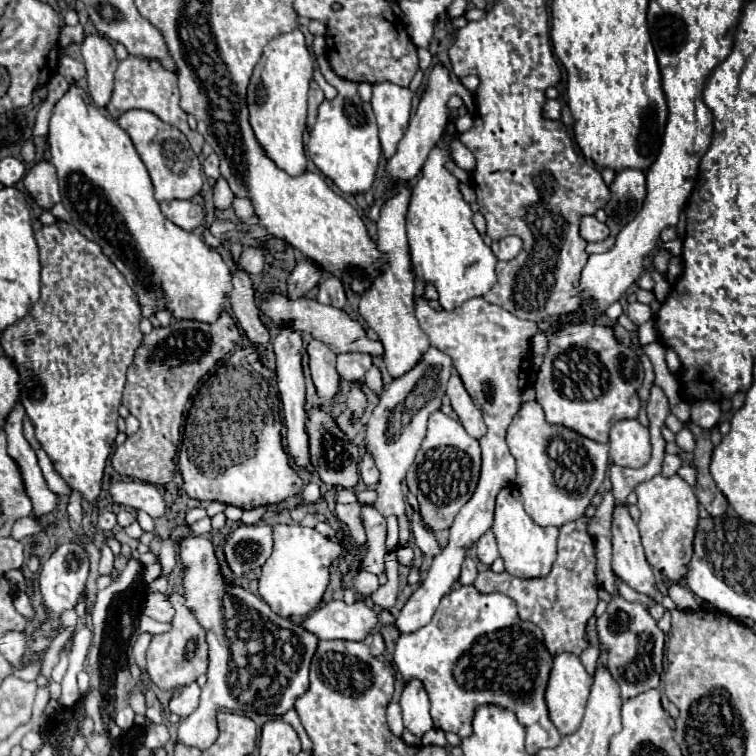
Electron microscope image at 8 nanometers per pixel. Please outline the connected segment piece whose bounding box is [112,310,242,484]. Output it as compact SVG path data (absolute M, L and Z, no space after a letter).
M224 310L220 318L214 324L204 324L198 320L174 320L166 328L154 328L148 336L142 338L140 348L134 352L134 364L128 370L126 376L126 386L124 386L124 396L122 404L130 410L132 416L138 418L140 430L132 436L126 438L122 446L118 446L112 454L112 468L120 476L128 476L132 480L142 480L142 482L156 482L156 484L166 484L172 480L174 472L174 456L178 450L180 442L180 424L182 424L182 412L184 406L190 398L190 392L198 384L198 380L208 374L210 370L216 368L218 360L234 352L234 348L240 344L242 336L238 332L238 326L234 318Z

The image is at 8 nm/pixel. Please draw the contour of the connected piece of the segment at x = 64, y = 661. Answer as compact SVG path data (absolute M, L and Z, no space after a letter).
M65 646L60 652L60 659L56 667L51 672L51 679L55 682L60 683L68 666L68 655Z

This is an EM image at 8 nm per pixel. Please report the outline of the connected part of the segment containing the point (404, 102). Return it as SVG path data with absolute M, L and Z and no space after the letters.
M390 82L374 84L372 90L372 110L378 120L382 156L388 160L394 156L394 150L406 132L414 94L410 88L402 88Z

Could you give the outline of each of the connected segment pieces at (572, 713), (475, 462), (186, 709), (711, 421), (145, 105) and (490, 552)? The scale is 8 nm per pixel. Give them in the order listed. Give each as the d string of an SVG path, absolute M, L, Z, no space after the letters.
M558 654L554 658L554 666L552 666L550 680L548 680L548 690L546 690L546 702L548 702L550 718L552 718L554 726L558 728L558 732L562 736L574 734L574 730L578 730L578 726L582 722L582 716L584 716L584 710L586 710L588 696L590 696L590 686L592 686L592 678L584 670L578 656Z
M442 410L430 414L426 438L416 454L414 464L408 470L406 484L408 490L416 494L420 502L420 514L432 532L450 528L458 510L472 498L478 484L480 464L482 460L478 440L468 436L462 424L446 416Z
M194 682L190 686L184 686L180 692L176 692L170 700L170 712L178 714L180 718L186 718L198 708L200 700L200 686Z
M698 400L692 404L692 418L690 420L704 430L712 430L714 426L718 426L720 406L710 400Z
M128 56L126 60L122 60L118 64L116 82L114 82L114 94L112 94L112 100L110 100L110 104L108 104L106 110L116 120L126 110L132 110L132 108L154 112L160 120L176 126L178 130L182 130L186 134L186 138L190 140L190 146L192 146L194 154L200 154L202 152L204 138L202 138L202 134L198 134L198 130L190 130L190 126L186 122L186 112L180 108L178 78L176 78L176 74L164 70L160 66L160 62L156 62L156 60L140 60L136 56Z
M488 530L488 532L478 540L478 544L476 544L476 556L478 556L480 564L486 566L486 568L490 568L492 562L498 558L496 538L494 538L494 534L492 534L490 530Z

